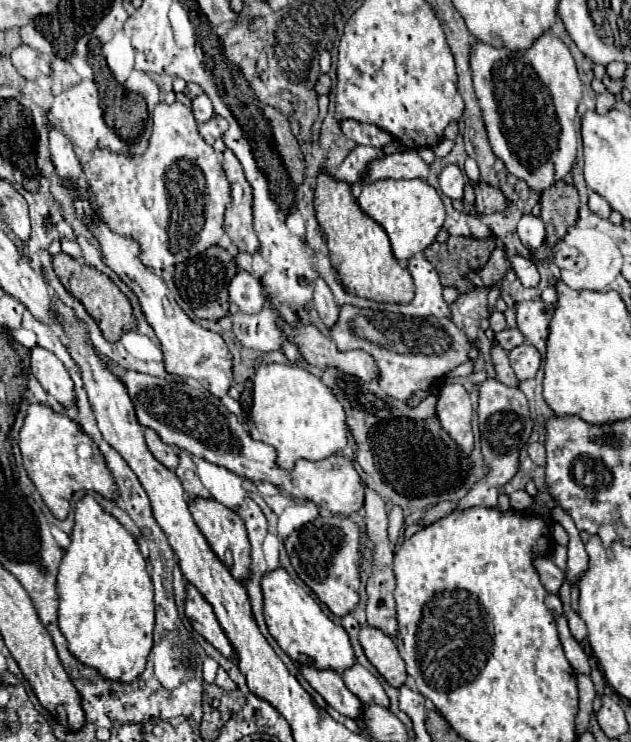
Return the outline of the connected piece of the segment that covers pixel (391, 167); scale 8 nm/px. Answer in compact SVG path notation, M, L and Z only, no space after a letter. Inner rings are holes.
M407 150L403 154L387 154L375 162L371 162L365 182L373 182L379 178L421 178L427 180L429 164L423 162L417 150Z

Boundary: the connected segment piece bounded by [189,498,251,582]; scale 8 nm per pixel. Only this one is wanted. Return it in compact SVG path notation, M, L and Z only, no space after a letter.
M197 498L197 500L189 502L189 510L193 514L195 524L199 526L199 530L207 538L207 542L213 548L213 552L217 554L217 558L227 566L231 576L239 582L249 580L249 576L251 576L251 546L249 546L249 540L247 540L247 530L245 530L243 520L233 510L219 504L217 500Z

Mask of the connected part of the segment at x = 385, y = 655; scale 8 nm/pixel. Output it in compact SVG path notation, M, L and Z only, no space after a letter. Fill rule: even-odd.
M365 626L359 632L359 642L369 658L369 662L377 668L377 672L395 688L401 688L407 680L405 662L399 656L397 644L391 636L387 636L381 628Z

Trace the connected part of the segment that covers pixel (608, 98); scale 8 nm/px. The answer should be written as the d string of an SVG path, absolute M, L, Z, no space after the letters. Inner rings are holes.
M603 92L603 94L597 96L597 112L599 112L599 114L609 112L613 106L615 106L615 96L613 96L613 94Z

